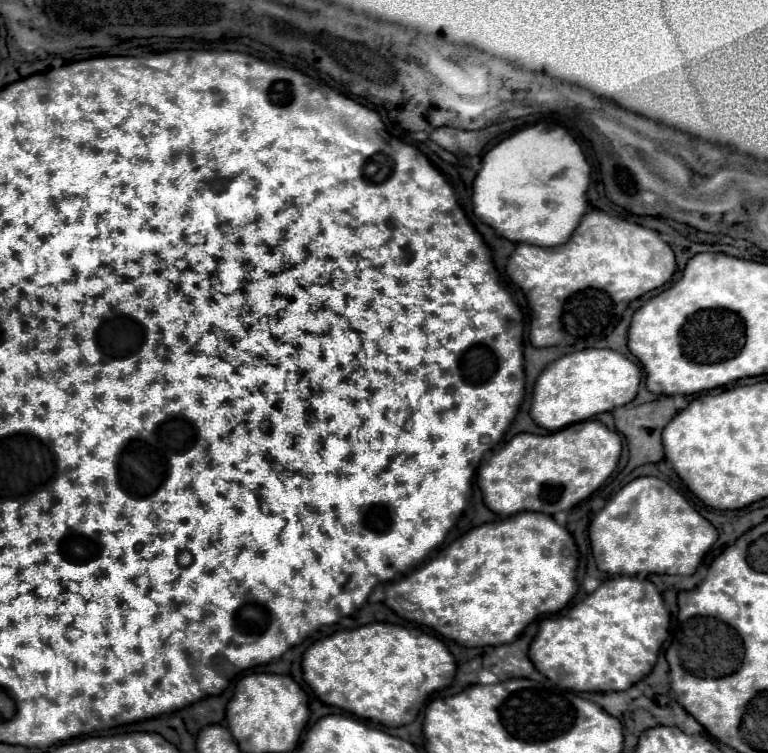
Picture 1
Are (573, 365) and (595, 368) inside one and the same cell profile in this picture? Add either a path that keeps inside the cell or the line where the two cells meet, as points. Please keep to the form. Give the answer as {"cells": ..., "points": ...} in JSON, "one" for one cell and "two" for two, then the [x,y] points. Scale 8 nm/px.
{"cells":"one","points":[[583,369]]}

